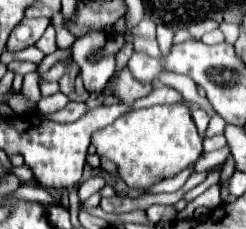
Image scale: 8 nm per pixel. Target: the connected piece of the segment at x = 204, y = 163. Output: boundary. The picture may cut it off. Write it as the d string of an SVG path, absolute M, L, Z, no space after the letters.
M226 146L220 148L220 150L212 150L212 152L208 152L208 154L202 154L202 156L198 158L198 162L196 162L196 170L202 172L202 170L208 170L210 166L222 164L228 154L230 154L230 150L228 150Z

